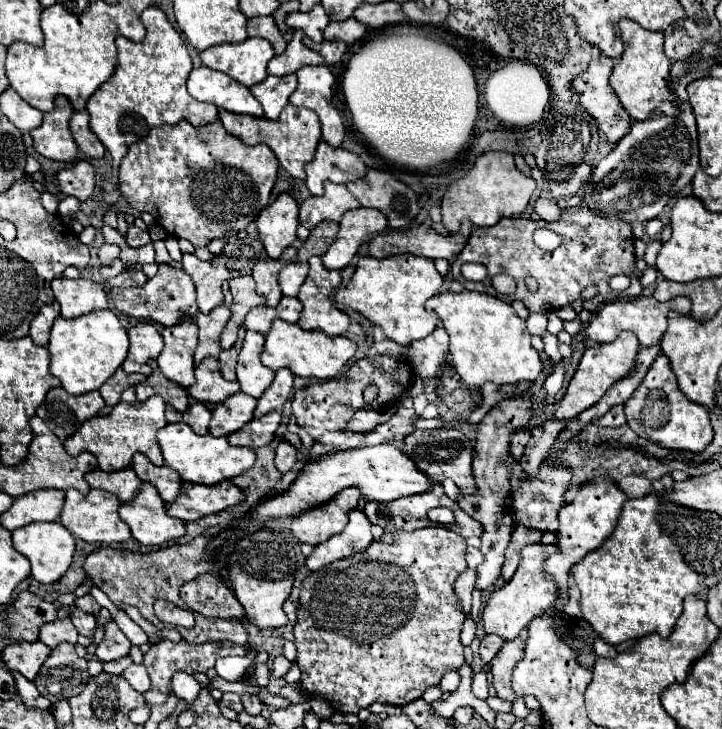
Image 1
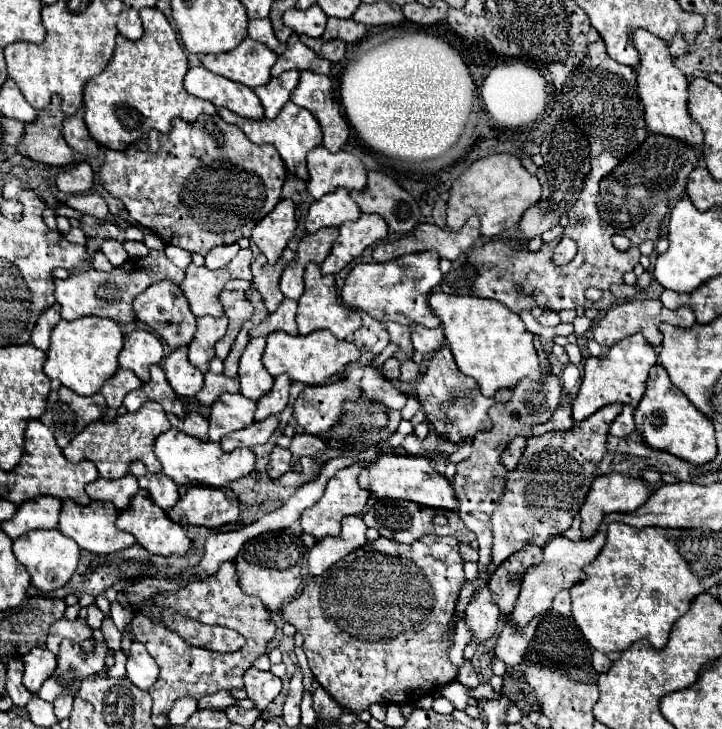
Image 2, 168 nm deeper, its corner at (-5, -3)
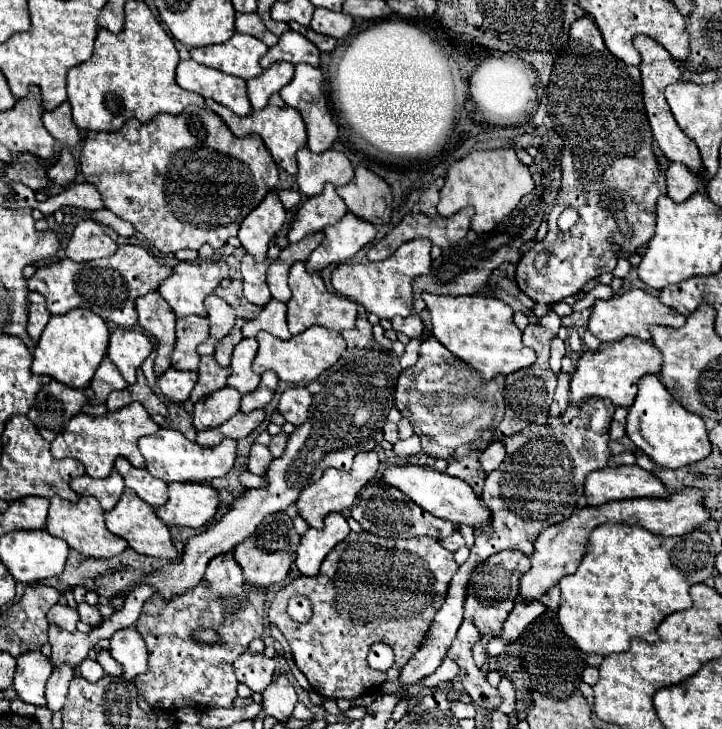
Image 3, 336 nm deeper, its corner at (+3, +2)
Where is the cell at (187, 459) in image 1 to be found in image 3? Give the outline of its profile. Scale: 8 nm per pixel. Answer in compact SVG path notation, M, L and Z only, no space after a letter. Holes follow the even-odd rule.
M160 428L152 436L140 438L138 448L146 460L146 470L154 478L164 480L166 484L170 482L210 482L212 478L226 476L236 460L236 440L226 438L218 446L204 448L204 446L198 446L196 442L188 442L184 434L176 430L166 430L166 428Z

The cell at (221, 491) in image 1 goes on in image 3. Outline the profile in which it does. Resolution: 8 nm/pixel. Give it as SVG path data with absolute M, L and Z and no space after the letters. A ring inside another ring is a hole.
M168 484L168 502L156 510L166 526L204 528L218 510L218 490L210 484Z

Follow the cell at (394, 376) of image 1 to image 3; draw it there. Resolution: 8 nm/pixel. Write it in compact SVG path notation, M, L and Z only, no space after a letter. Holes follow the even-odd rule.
M296 386L282 392L282 398L278 402L278 412L284 416L286 422L300 426L308 418L310 404L312 404L312 394L304 386Z

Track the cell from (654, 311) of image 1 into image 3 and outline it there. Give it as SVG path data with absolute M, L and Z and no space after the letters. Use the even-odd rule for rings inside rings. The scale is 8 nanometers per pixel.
M628 290L620 296L612 296L610 300L596 300L594 306L592 306L588 330L602 342L618 342L626 336L636 336L640 340L650 340L650 332L648 332L650 324L680 328L680 326L684 326L684 322L686 322L686 318L680 312L662 304L656 296L652 296L644 290Z

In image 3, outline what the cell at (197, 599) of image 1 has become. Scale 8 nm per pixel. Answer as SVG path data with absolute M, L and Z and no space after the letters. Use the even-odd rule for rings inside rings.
M232 552L210 560L200 584L174 600L164 602L156 596L148 598L136 622L138 632L148 646L148 672L136 678L138 694L142 694L156 710L176 712L180 708L232 708L238 680L233 663L240 652L248 650L254 638L264 630L266 590L252 588L242 576ZM196 630L214 630L220 636L216 644L196 642Z

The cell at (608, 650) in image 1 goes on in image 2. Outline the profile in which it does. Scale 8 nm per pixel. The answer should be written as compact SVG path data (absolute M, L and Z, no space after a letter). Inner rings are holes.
M594 651L594 653L592 653L592 665L594 665L594 669L596 669L598 673L606 673L606 671L610 669L612 661L610 661L610 659L608 659L604 653Z

